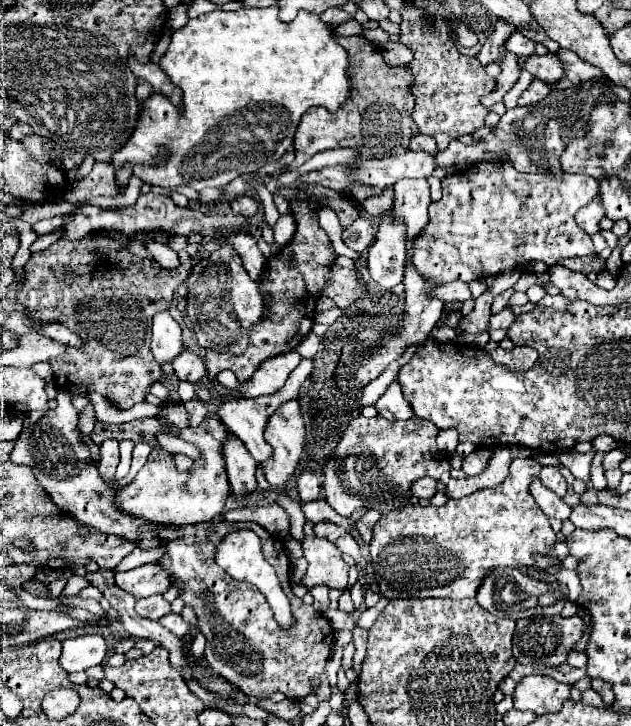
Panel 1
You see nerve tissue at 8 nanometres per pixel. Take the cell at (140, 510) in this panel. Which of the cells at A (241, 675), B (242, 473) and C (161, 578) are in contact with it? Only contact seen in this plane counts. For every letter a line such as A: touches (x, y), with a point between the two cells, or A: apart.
A: touches (187, 524)
B: touches (225, 463)
C: apart

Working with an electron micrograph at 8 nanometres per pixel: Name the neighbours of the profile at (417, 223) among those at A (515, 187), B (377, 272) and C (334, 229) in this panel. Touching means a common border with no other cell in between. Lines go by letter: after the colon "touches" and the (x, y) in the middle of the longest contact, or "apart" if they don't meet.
A: touches (423, 228)
B: touches (405, 230)
C: apart

